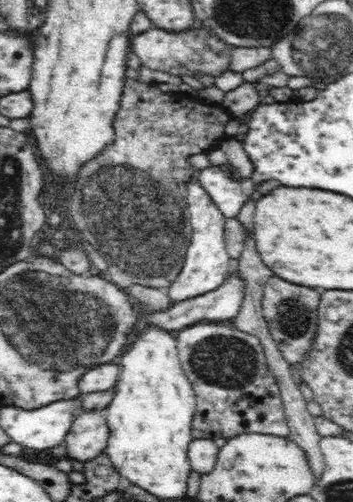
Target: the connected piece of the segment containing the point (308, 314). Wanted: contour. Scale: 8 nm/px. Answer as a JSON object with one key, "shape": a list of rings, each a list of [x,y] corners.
{"shape":[[[270,276],[264,284],[261,299],[263,314],[268,321],[270,333],[283,353],[284,359],[291,365],[302,363],[313,349],[313,340],[317,329],[316,309],[320,303],[320,293],[308,287],[296,287],[280,277]]]}

